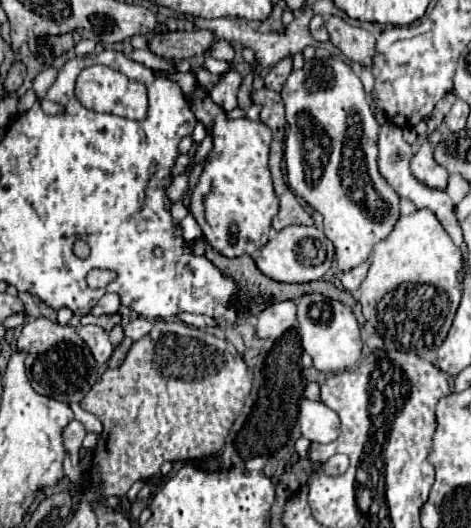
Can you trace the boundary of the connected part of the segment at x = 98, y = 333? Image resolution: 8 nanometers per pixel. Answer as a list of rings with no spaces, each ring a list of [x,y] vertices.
[[[86,325],[86,327],[80,327],[78,329],[78,335],[84,339],[84,343],[90,347],[94,359],[102,365],[110,359],[112,355],[112,343],[108,339],[108,331],[104,331],[102,327],[96,327],[96,325]]]

